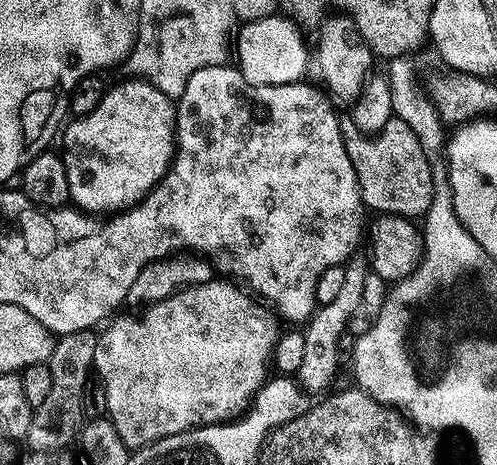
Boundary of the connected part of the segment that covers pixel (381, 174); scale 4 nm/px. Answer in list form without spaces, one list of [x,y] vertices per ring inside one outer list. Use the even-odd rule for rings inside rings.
[[[391,118],[385,122],[383,129],[376,135],[367,137],[360,146],[350,144],[349,157],[351,165],[355,169],[357,184],[361,190],[361,202],[373,213],[383,215],[404,215],[406,219],[416,220],[424,216],[433,200],[433,174],[427,157],[423,154],[423,148],[419,146],[419,137],[411,133],[411,129],[403,121]]]

